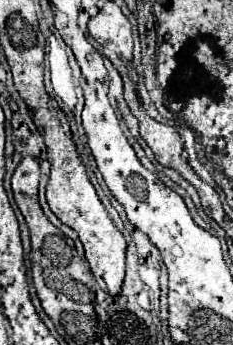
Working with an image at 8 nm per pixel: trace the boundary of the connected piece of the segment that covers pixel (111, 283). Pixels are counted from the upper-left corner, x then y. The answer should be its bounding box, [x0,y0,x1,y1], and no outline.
[29,99,125,295]

